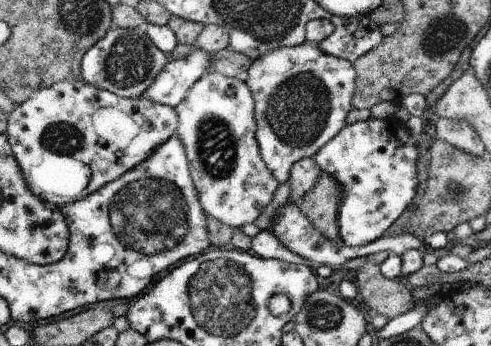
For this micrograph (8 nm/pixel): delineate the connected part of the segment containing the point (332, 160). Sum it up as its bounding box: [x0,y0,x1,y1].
[313,116,418,247]

